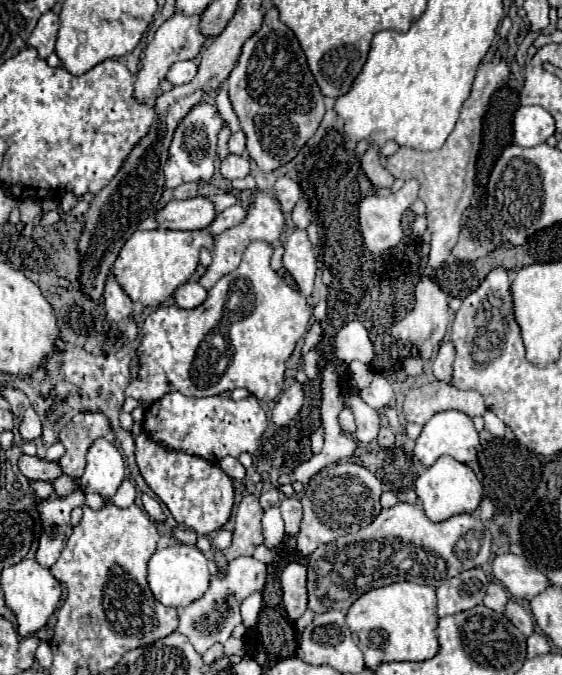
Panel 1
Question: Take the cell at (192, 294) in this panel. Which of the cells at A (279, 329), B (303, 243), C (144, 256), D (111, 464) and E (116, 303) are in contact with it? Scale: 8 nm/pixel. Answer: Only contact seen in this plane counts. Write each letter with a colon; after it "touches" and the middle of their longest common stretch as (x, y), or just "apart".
A: touches (194, 307)
B: apart
C: touches (179, 286)
D: apart
E: apart

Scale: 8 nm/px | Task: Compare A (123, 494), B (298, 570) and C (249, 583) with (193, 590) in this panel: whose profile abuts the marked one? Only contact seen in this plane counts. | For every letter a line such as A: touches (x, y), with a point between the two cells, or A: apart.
A: apart
B: apart
C: touches (202, 595)

